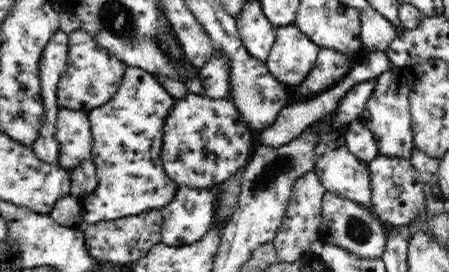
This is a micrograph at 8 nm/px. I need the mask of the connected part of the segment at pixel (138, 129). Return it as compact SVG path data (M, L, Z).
M128 67L112 100L87 112L93 138L91 159L95 162L97 169L98 186L92 194L78 198L80 207L82 207L82 224L77 227L78 230L106 219L142 214L144 210L161 210L168 202L172 202L179 184L172 182L166 175L162 161L160 161L160 152L162 152L164 122L174 106L175 98L166 92L152 73L136 67Z

